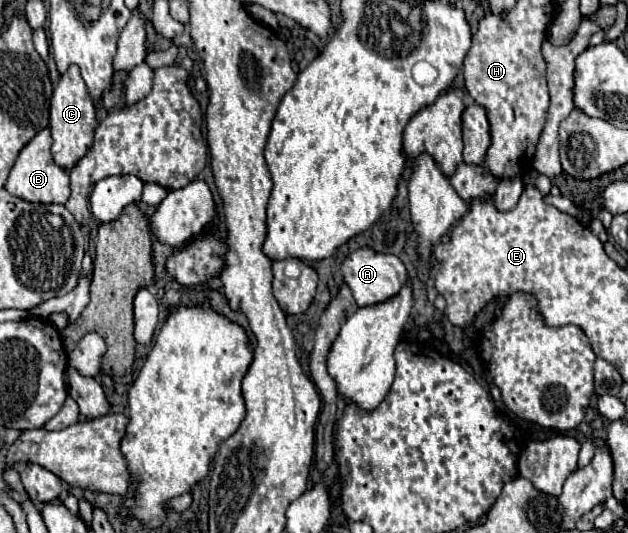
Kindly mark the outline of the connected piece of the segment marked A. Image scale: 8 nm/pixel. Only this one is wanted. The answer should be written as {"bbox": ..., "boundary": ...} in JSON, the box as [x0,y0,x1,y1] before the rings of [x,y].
{"bbox":[340,247,408,307],"boundary":[[[370,247],[352,251],[344,259],[340,271],[342,271],[344,283],[350,287],[352,295],[360,307],[366,307],[368,303],[380,303],[380,299],[388,299],[388,295],[396,295],[396,291],[400,291],[400,283],[404,283],[404,279],[408,279],[408,271],[396,255],[378,253]]]}

